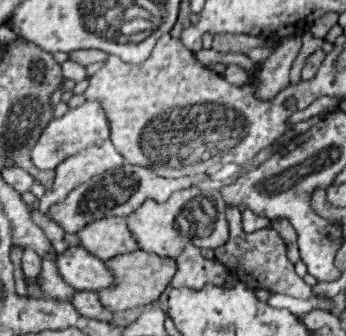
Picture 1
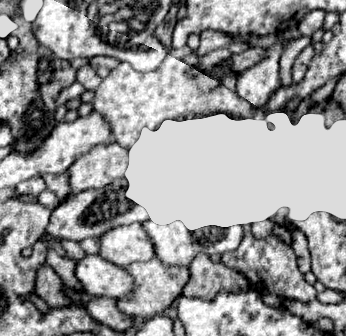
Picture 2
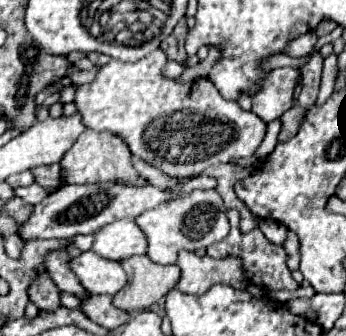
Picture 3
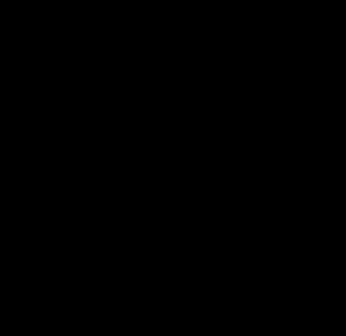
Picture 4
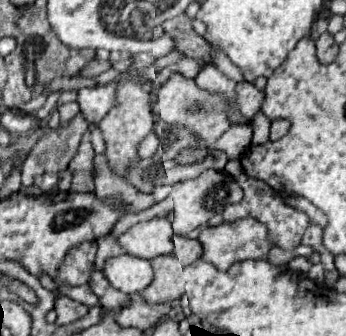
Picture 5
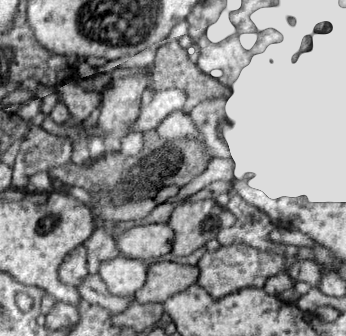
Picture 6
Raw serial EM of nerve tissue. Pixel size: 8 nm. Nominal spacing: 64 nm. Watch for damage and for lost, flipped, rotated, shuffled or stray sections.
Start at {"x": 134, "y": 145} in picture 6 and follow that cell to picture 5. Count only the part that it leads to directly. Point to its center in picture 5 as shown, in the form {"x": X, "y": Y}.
{"x": 151, "y": 145}

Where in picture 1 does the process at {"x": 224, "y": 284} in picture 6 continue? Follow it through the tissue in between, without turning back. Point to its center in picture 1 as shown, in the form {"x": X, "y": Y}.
{"x": 194, "y": 271}

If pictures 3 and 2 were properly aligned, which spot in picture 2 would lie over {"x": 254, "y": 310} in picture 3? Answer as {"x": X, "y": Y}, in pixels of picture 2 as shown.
{"x": 266, "y": 316}

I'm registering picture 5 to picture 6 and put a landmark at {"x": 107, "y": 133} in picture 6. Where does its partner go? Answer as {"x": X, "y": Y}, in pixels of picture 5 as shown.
{"x": 115, "y": 132}

